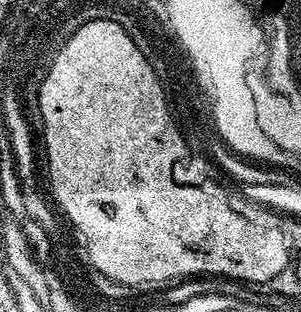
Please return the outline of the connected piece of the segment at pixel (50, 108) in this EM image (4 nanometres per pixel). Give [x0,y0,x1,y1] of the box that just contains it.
[37,18,285,286]

